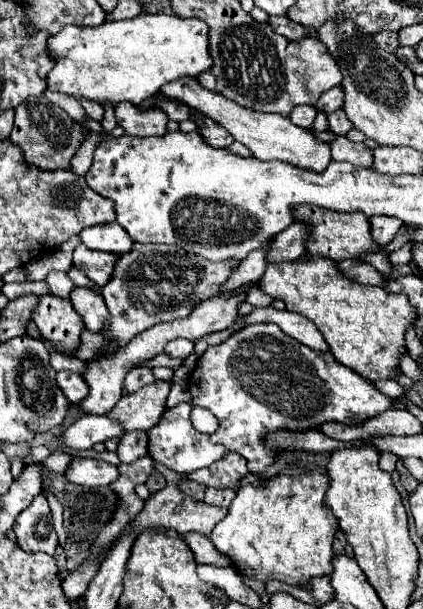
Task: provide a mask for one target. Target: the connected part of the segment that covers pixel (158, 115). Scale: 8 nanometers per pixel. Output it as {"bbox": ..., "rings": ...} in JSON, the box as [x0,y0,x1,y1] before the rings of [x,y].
{"bbox":[116,102,168,136],"rings":[[[120,102],[116,104],[116,122],[128,136],[162,136],[166,134],[168,116],[160,108],[142,112],[136,106],[130,106],[130,102]]]}

